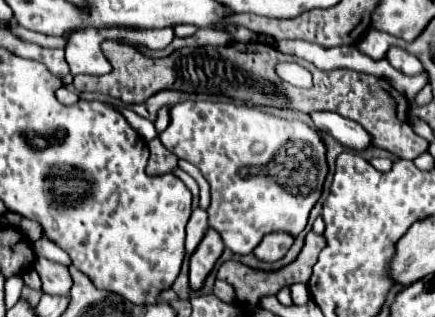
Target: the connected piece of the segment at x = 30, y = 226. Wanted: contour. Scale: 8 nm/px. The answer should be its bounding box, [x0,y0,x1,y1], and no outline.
[20,217,43,243]

